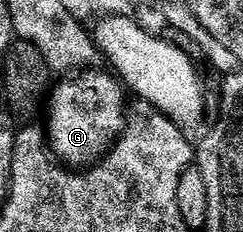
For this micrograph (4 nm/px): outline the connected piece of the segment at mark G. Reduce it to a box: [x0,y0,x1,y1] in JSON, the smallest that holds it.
[48,70,127,166]

